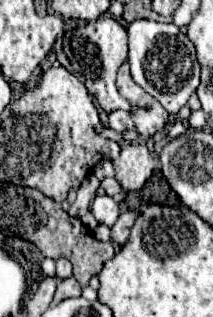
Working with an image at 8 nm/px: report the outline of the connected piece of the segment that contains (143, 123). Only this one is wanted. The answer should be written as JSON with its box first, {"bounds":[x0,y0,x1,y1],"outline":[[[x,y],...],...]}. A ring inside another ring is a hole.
{"bounds":[116,64,168,136],"outline":[[[124,64],[118,70],[118,80],[116,86],[120,94],[132,104],[132,116],[136,122],[136,130],[140,136],[154,136],[158,130],[162,130],[168,122],[168,112],[162,108],[162,104],[146,94],[130,76],[128,64]]]}

